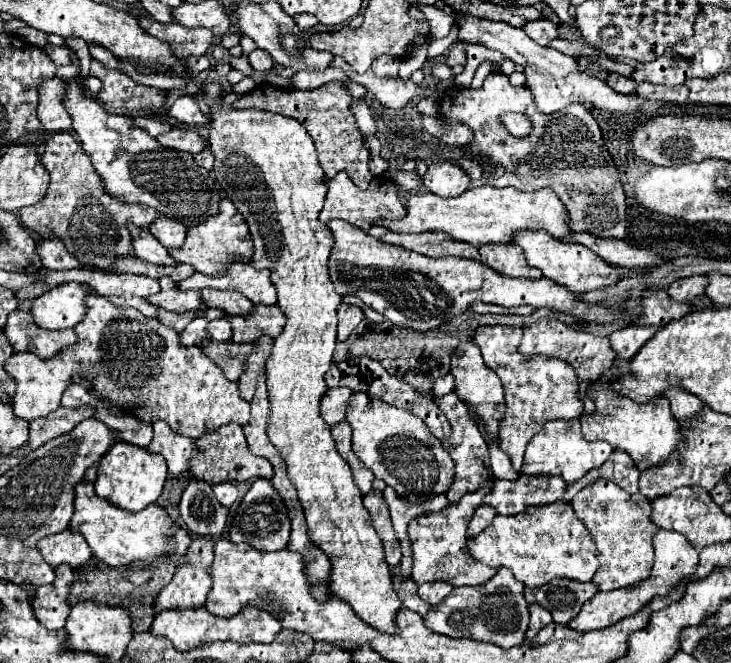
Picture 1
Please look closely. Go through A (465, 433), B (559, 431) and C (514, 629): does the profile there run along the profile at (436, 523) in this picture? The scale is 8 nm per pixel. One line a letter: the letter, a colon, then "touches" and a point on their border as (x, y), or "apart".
A: touches (472, 491)
B: apart
C: touches (479, 584)

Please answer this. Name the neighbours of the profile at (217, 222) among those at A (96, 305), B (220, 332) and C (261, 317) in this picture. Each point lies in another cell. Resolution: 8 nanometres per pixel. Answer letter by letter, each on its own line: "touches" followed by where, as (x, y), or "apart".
A: apart
B: apart
C: apart

